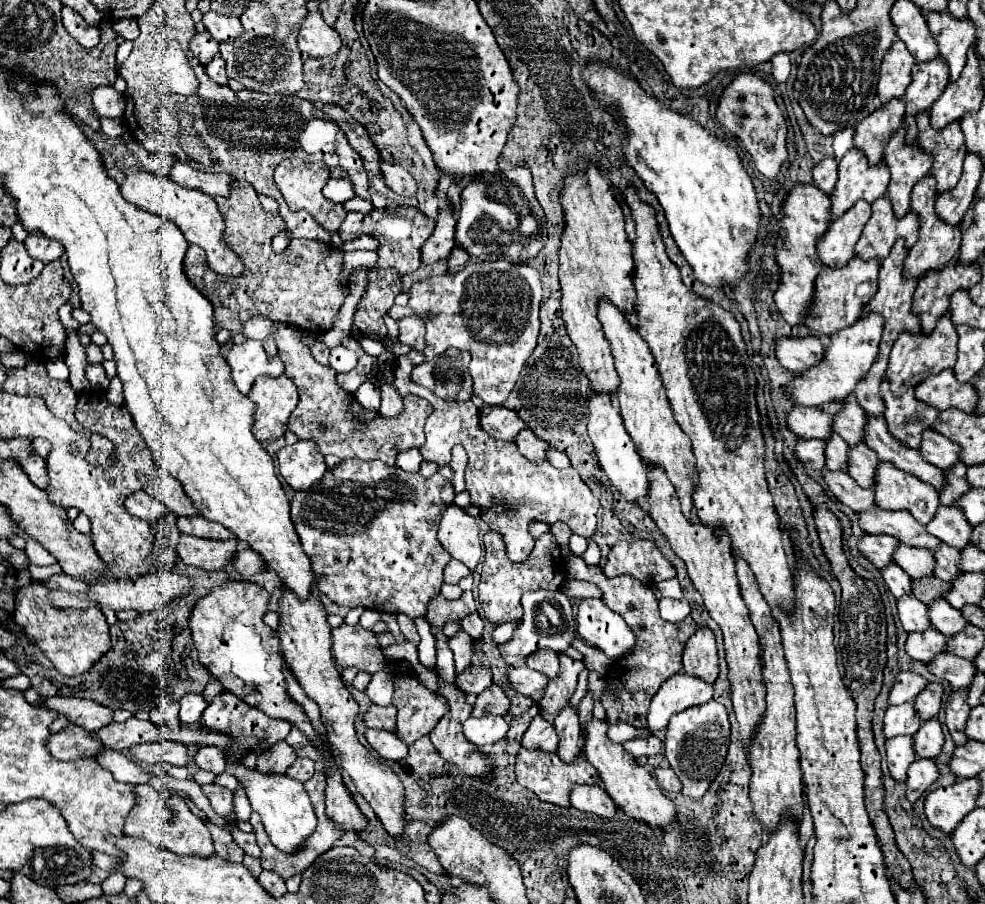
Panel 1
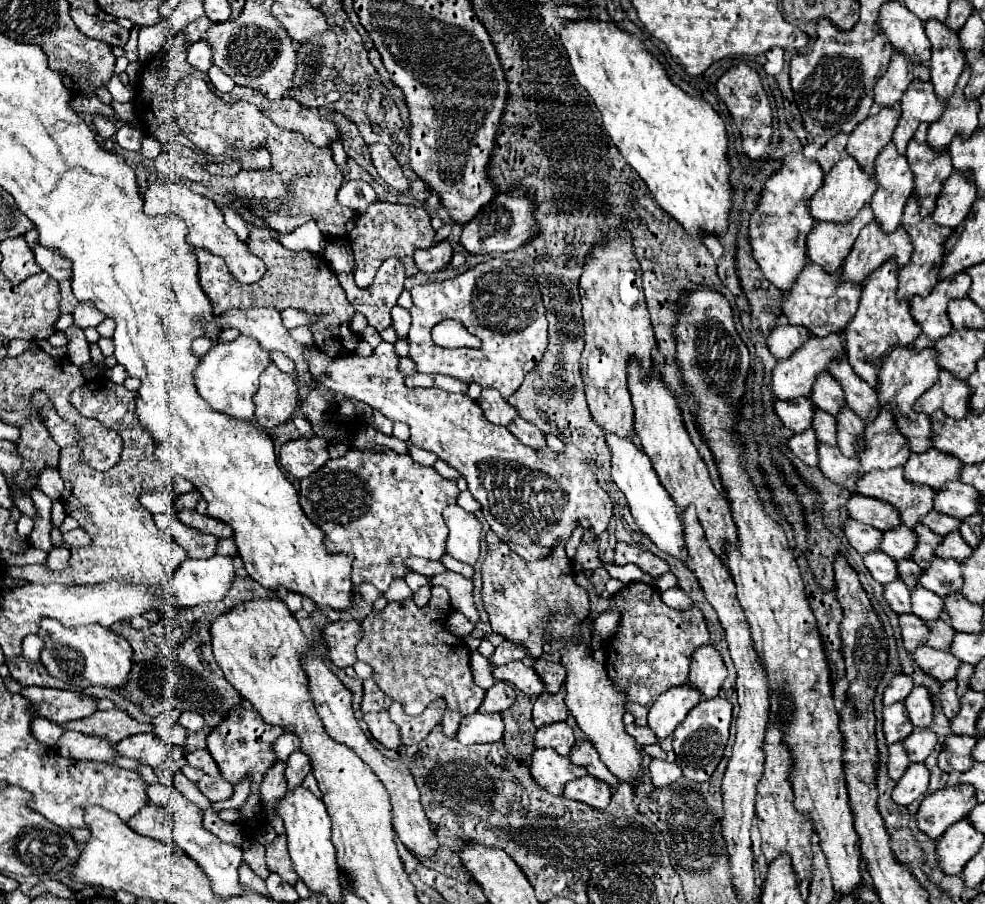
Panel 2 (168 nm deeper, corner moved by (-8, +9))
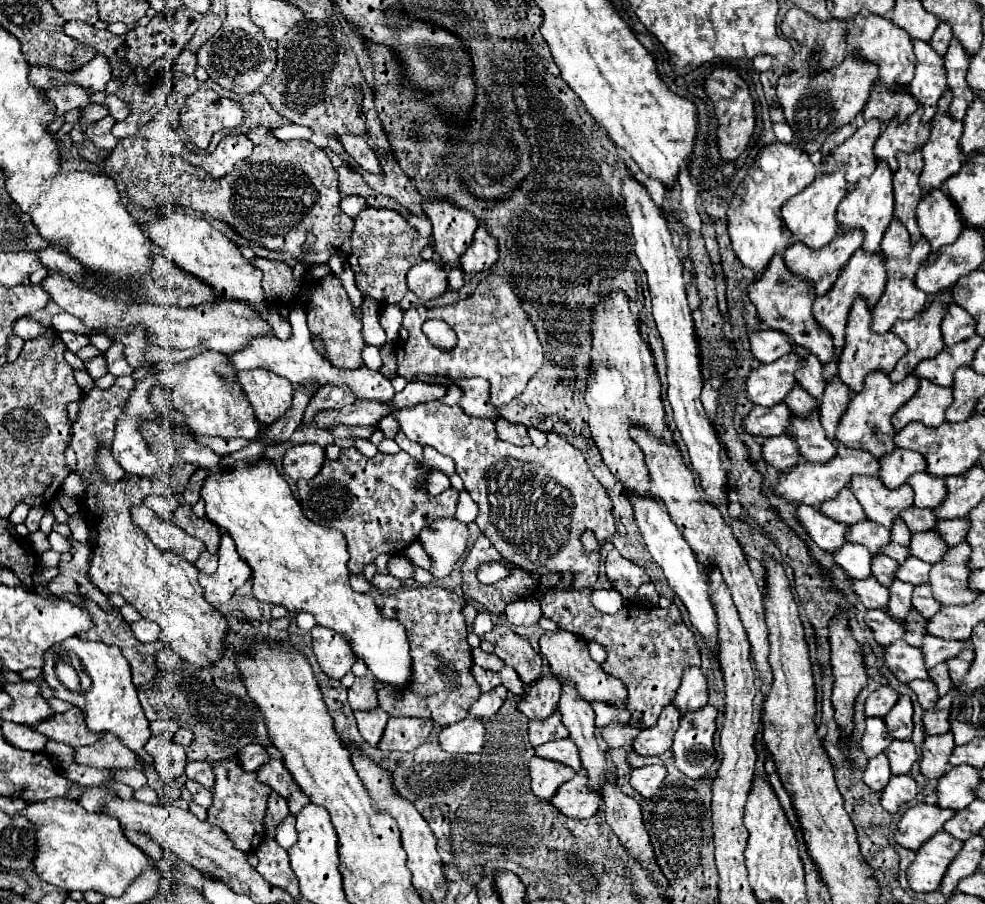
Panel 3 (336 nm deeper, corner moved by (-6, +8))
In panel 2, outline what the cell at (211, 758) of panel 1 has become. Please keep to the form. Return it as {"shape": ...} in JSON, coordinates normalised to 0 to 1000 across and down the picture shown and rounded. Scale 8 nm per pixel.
{"shape":[[[199,830],[199,832],[191,834],[191,836],[189,836],[189,841],[191,841],[191,845],[193,845],[193,847],[203,850],[207,856],[213,856],[213,858],[223,858],[221,847],[217,845],[217,841],[215,841],[213,832],[209,832],[209,830]]]}

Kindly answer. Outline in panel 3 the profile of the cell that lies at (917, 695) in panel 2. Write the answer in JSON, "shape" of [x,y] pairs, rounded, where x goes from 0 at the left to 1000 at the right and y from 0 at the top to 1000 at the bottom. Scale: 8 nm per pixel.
{"shape":[[[916,769],[912,773],[912,778],[904,784],[904,789],[897,793],[897,798],[902,802],[902,811],[908,817],[924,817],[926,809],[928,809],[926,791],[928,791],[928,784],[926,784],[924,771]]]}

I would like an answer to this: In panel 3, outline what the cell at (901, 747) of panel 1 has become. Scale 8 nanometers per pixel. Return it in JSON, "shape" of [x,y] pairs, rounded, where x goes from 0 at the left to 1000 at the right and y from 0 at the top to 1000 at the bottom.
{"shape":[[[893,833],[891,837],[883,840],[879,853],[877,853],[877,866],[889,875],[895,875],[897,868],[902,868],[906,860],[906,853],[902,851],[902,835]]]}

